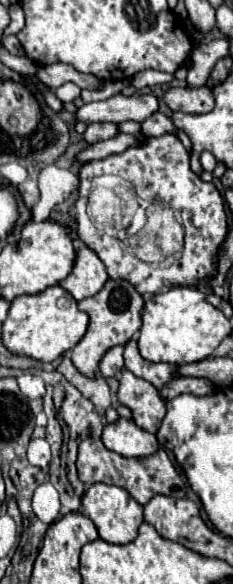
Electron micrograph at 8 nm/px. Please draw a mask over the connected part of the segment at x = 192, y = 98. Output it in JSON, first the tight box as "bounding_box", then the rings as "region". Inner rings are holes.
{"bounding_box":[163,85,215,115],"region":[[[207,85],[197,89],[173,87],[165,93],[163,101],[171,111],[183,111],[189,115],[201,115],[203,111],[211,111],[211,107],[215,105],[215,97],[211,95],[211,87]]]}

